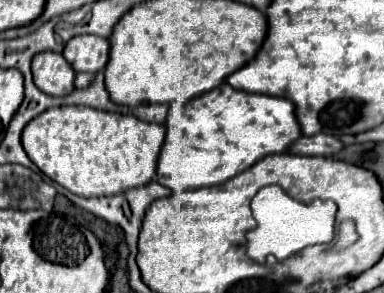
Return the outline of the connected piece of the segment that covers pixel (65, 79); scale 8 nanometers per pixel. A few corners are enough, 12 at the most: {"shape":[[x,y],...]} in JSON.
{"shape":[[62,54],[32,62],[34,84],[48,96],[68,96],[76,72]]}

